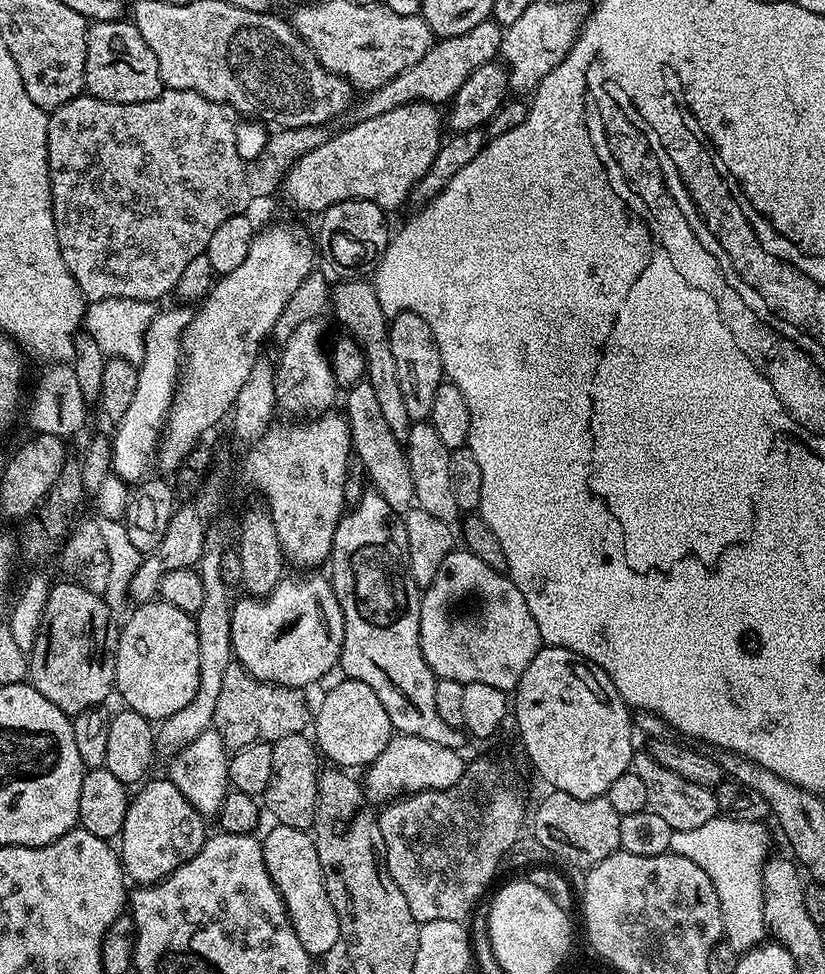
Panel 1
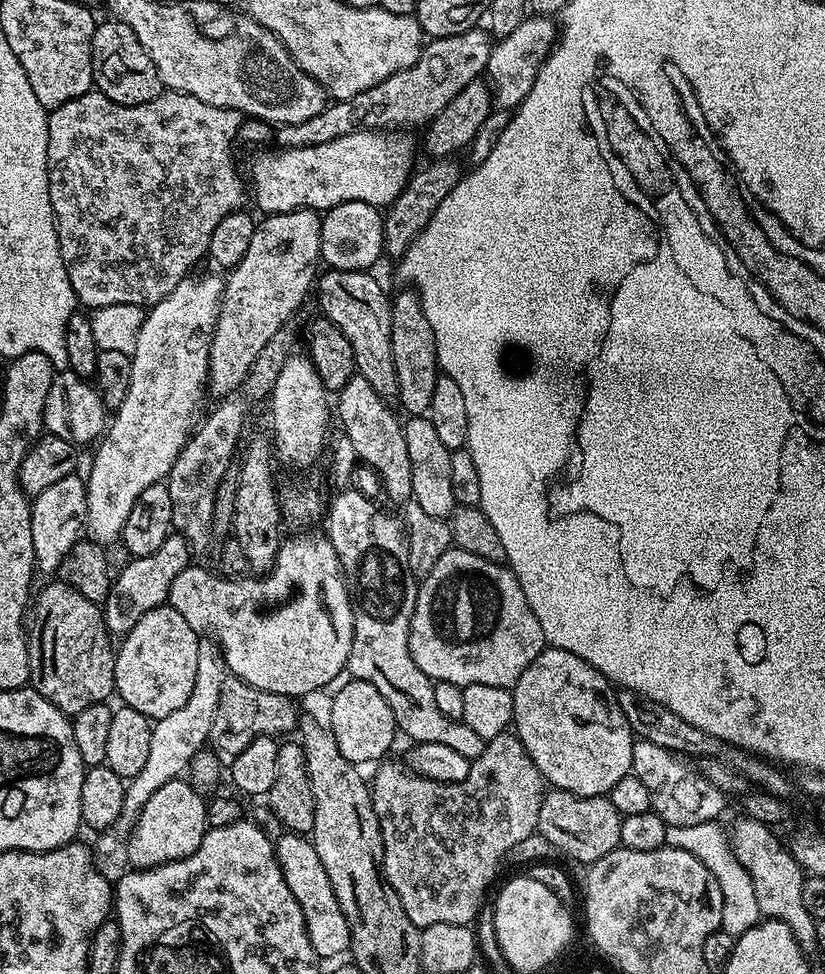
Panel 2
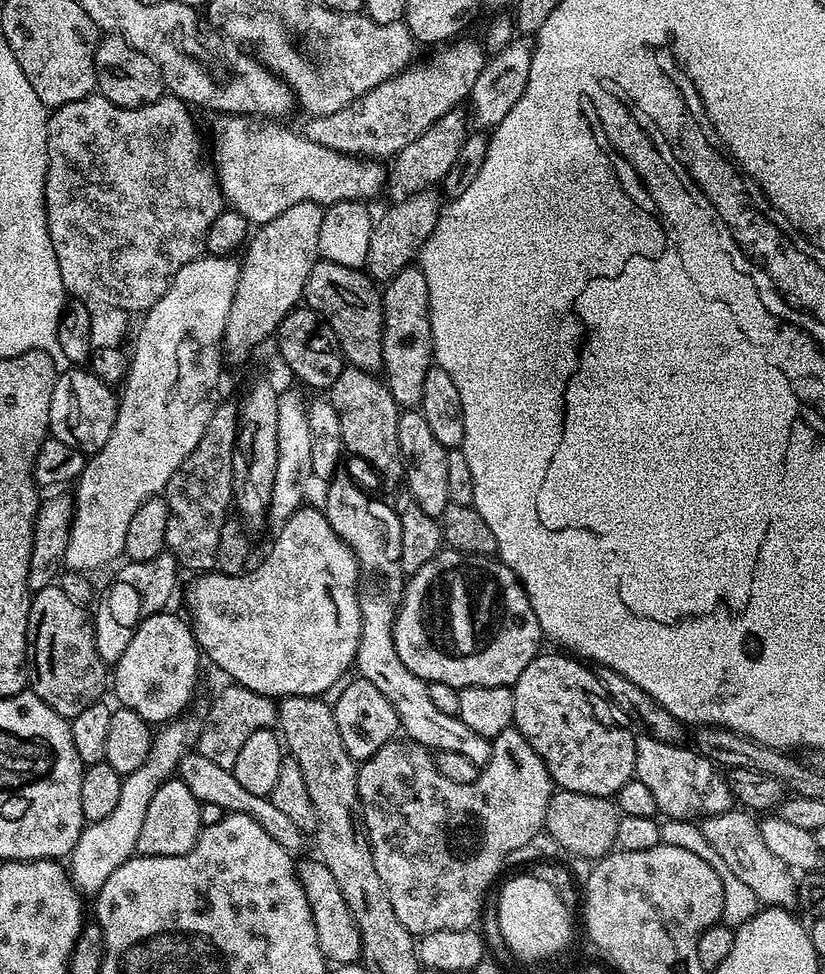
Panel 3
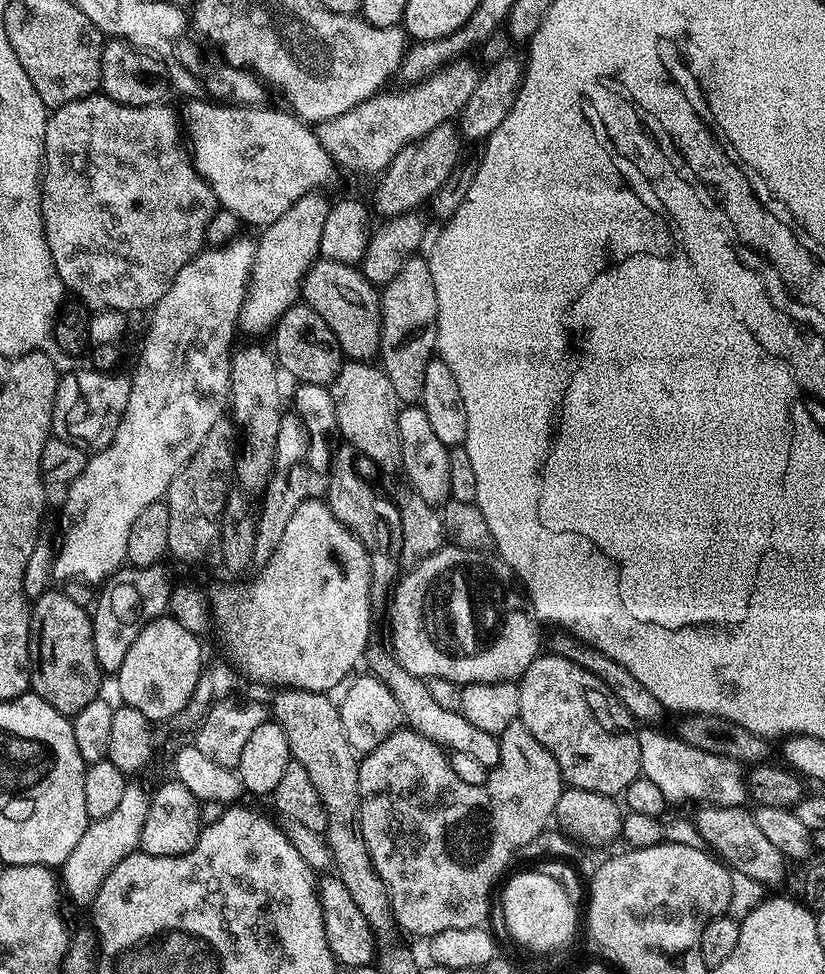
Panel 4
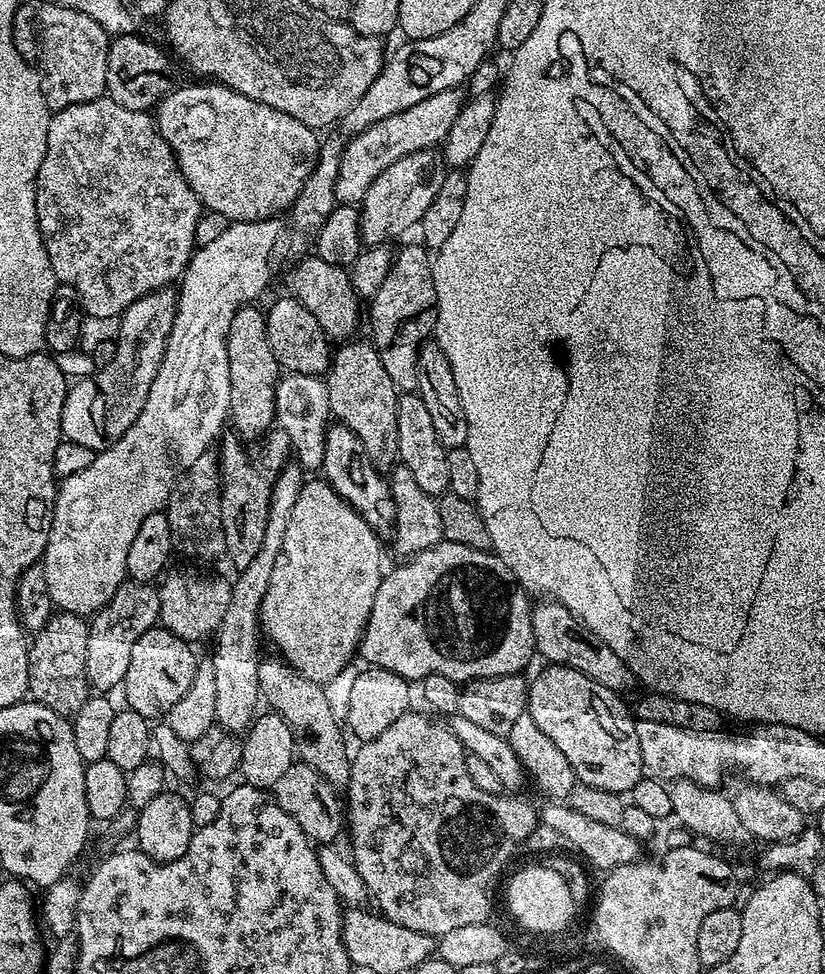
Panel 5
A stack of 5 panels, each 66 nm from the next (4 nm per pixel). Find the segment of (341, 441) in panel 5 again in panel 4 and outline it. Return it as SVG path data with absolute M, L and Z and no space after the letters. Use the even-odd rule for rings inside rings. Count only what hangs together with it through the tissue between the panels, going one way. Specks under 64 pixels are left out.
M341 443L341 448L331 453L331 464L326 473L328 496L326 502L330 510L343 524L351 528L364 543L364 548L372 560L373 593L387 593L390 585L397 579L398 561L400 559L400 519L395 503L384 496L379 496L356 469L358 453L351 444ZM393 579L393 580L392 580ZM392 580L392 581L391 581ZM388 583L389 588L388 588ZM388 588L388 589L387 589Z

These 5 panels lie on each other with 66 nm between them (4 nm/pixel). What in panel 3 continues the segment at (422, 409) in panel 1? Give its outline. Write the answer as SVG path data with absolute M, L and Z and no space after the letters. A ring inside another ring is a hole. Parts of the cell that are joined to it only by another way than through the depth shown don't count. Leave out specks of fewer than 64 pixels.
M419 266L403 268L393 280L382 288L384 301L384 337L382 338L382 369L390 394L401 409L419 409L422 402L422 386L426 386L426 374L433 367L432 311L430 294L424 272Z

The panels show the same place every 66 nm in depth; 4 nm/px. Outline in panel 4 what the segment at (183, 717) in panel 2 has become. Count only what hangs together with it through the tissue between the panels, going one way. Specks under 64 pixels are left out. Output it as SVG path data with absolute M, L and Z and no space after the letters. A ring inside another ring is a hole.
M130 786L126 794L122 794L122 799L114 811L101 820L93 820L82 834L82 839L78 841L78 846L66 858L66 862L59 869L58 880L62 885L63 895L72 904L87 909L95 898L106 874L122 862L131 852L137 851L142 838L142 826L146 826L146 814L150 810L150 796L146 791Z

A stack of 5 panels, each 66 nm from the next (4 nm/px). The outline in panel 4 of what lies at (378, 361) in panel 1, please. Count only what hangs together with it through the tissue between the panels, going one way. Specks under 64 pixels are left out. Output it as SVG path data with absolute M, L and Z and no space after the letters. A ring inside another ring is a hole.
M323 258L308 267L302 285L303 303L309 304L330 326L348 360L371 361L380 351L380 292L359 267Z

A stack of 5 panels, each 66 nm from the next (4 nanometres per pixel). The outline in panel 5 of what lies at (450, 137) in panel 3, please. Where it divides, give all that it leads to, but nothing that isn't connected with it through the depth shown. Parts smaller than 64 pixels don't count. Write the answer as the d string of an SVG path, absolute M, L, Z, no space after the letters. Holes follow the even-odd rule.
M436 148L406 154L406 158L398 158L398 162L386 166L370 182L370 190L366 190L364 201L358 205L361 241L368 246L384 246L407 228L415 229L441 189L445 173L446 161Z

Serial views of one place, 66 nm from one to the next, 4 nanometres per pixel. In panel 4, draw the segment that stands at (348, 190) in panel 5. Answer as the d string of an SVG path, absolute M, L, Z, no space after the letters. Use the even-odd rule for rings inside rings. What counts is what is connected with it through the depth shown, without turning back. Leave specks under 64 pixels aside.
M462 58L450 64L429 80L407 87L404 90L406 92L371 96L369 100L363 100L358 106L346 110L346 114L338 114L338 118L315 125L318 142L322 142L328 151L333 165L337 169L357 172L360 176L375 177L383 173L388 163L406 145L415 144L430 134L434 126L455 121L463 113L466 102L470 102L470 94L474 94L474 86L478 86L481 77L481 73L476 72L477 65L467 64L466 61Z

